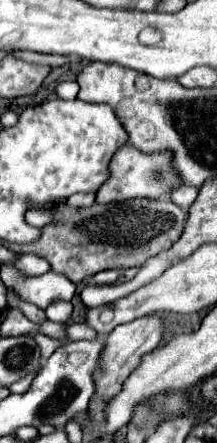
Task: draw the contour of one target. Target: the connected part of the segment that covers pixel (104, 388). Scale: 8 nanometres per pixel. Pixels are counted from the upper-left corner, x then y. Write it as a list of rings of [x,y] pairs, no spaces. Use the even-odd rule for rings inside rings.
[[[147,315],[147,317],[139,317],[139,319],[131,321],[131,323],[119,325],[117,329],[111,331],[111,335],[105,337],[105,349],[103,349],[103,357],[101,357],[101,363],[99,363],[101,371],[97,373],[97,393],[93,395],[93,399],[89,403],[89,409],[91,409],[91,413],[95,413],[97,419],[103,417],[101,409],[103,409],[105,399],[109,399],[115,393],[119,393],[121,383],[125,381],[125,377],[139,365],[139,361],[141,361],[141,357],[145,353],[149,353],[155,347],[159,347],[159,343],[163,341],[163,335],[165,335],[163,317]]]

